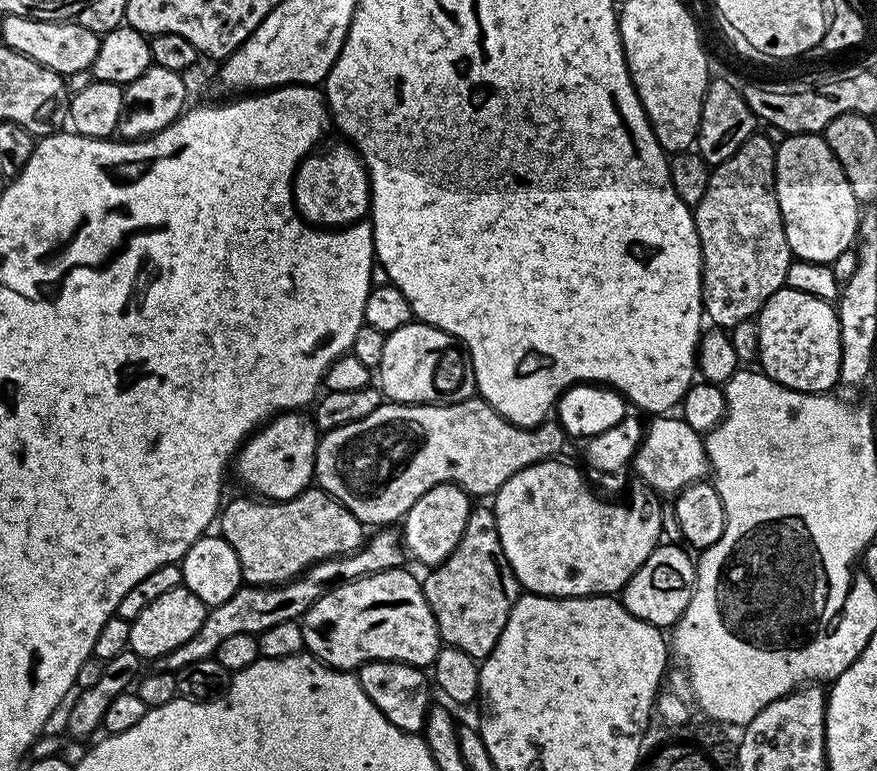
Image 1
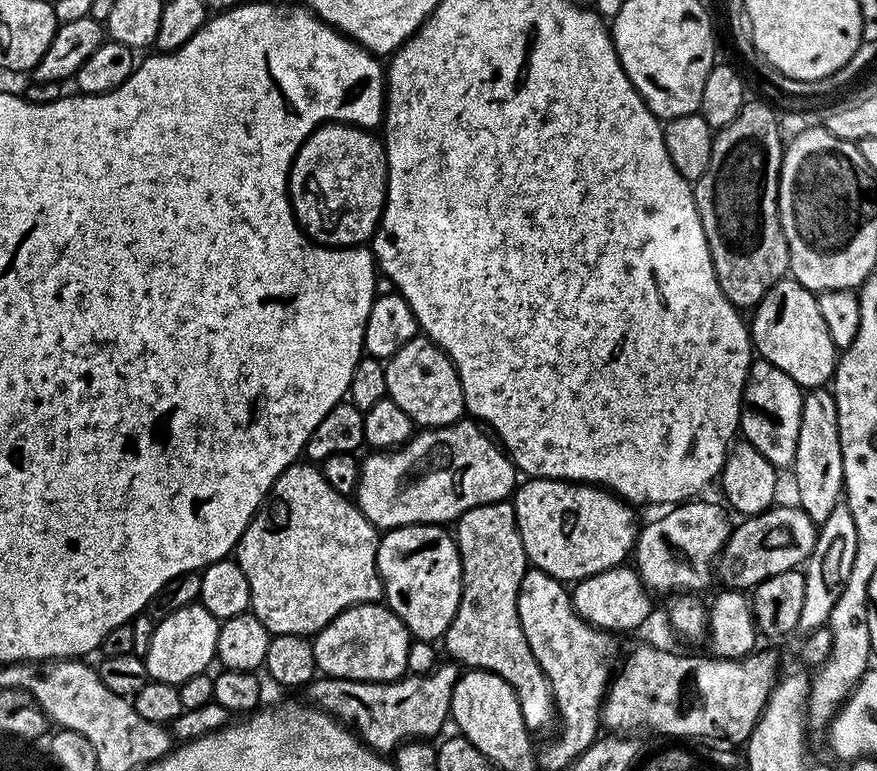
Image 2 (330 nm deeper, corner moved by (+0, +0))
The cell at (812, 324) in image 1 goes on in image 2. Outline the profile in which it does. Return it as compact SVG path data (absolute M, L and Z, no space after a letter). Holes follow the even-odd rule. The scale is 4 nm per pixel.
M779 280L765 296L760 299L750 316L750 335L752 347L759 359L768 360L778 370L790 374L801 389L811 390L825 387L836 373L838 349L826 330L826 321L818 310L817 293L797 280Z

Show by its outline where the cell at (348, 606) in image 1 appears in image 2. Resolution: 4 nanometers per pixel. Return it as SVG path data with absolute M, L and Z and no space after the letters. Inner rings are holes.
M387 603L356 604L335 616L322 631L311 637L314 662L325 677L338 680L368 680L384 684L408 672L407 652L413 637L408 627L388 609Z

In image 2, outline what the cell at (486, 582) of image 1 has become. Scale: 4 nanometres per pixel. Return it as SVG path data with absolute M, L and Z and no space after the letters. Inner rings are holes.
M511 499L499 500L466 510L455 521L454 535L462 562L462 594L458 610L442 637L442 645L457 665L468 670L481 668L498 674L498 678L506 678L518 698L518 706L522 706L522 722L526 722L529 733L551 733L558 720L552 687L544 677L542 666L538 666L538 658L534 658L534 650L530 650L530 642L526 642L526 634L522 634L522 622L518 618L518 594L530 565L522 546L522 534L518 534L515 503Z

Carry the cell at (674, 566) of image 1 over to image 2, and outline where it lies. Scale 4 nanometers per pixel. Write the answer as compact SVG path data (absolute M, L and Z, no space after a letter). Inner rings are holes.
M632 566L611 568L602 574L577 580L570 595L574 610L585 622L613 634L632 632L635 628L642 627L652 612L653 597L650 595L650 589L644 585L639 572Z

